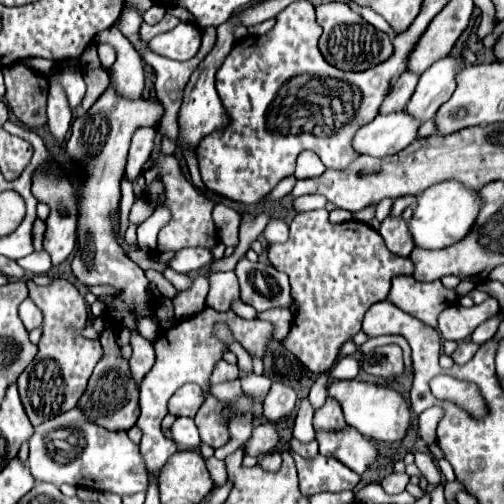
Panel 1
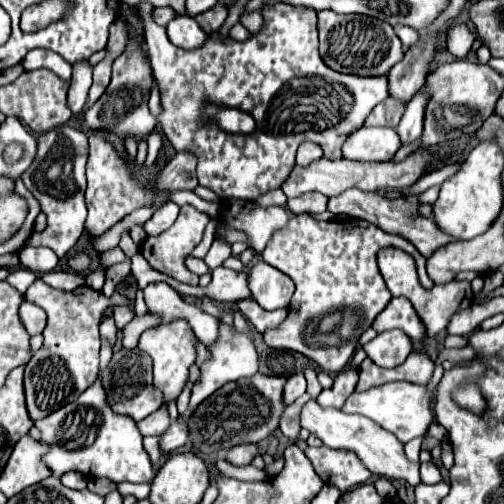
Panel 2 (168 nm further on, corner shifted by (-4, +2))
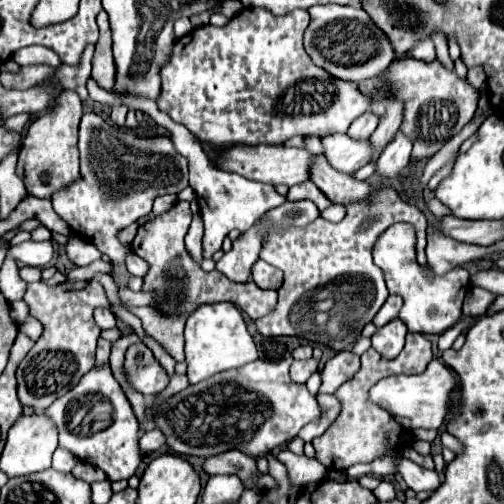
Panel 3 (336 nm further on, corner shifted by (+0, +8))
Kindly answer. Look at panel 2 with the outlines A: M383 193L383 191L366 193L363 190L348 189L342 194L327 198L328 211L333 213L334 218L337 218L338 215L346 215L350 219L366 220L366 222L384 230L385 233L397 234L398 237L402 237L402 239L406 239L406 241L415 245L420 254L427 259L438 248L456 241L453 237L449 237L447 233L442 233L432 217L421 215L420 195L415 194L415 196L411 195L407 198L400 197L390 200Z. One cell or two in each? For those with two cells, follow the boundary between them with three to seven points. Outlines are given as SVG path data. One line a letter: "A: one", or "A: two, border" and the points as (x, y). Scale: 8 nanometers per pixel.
A: one

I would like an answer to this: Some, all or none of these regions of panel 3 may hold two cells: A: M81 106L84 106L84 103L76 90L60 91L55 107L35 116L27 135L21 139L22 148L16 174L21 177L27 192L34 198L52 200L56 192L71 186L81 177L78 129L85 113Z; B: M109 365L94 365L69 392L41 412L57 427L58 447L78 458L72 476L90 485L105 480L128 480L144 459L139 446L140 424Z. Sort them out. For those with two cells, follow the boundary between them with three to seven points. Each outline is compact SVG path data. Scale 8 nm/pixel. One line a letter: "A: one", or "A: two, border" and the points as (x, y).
A: one
B: two, border (78, 461), (82, 460), (96, 466), (108, 479)

